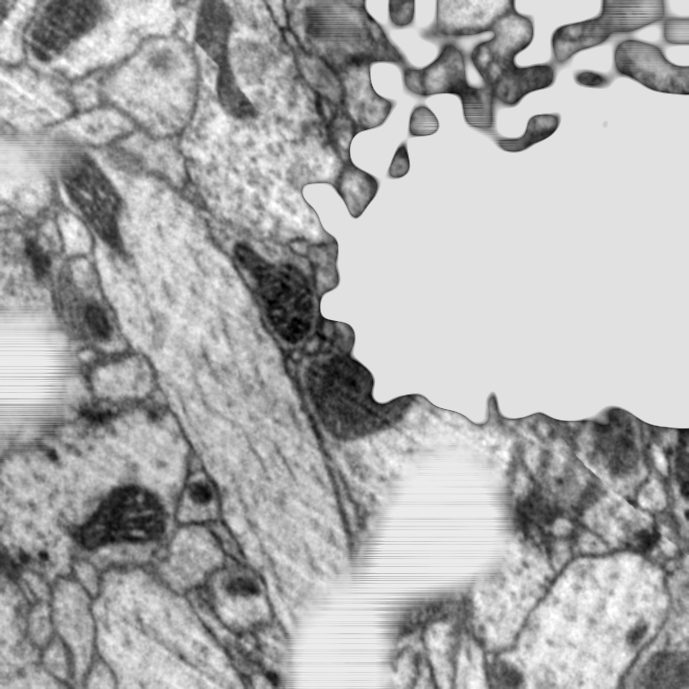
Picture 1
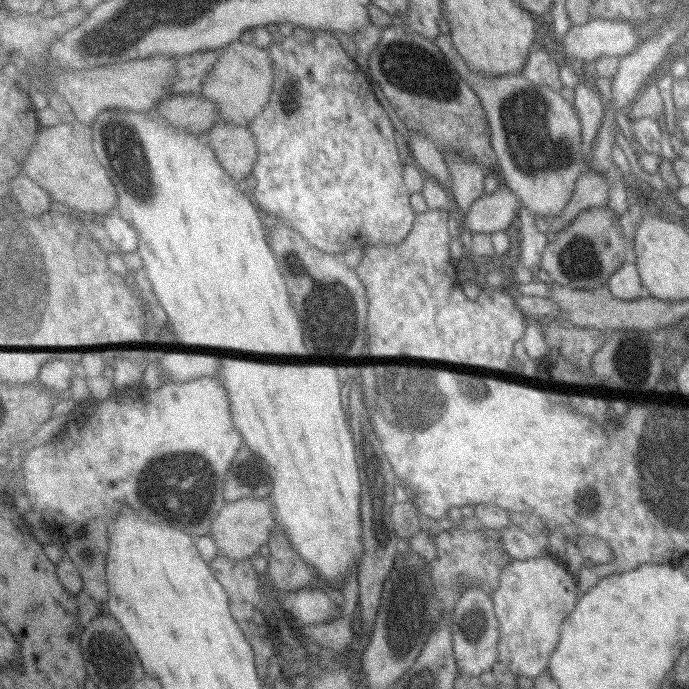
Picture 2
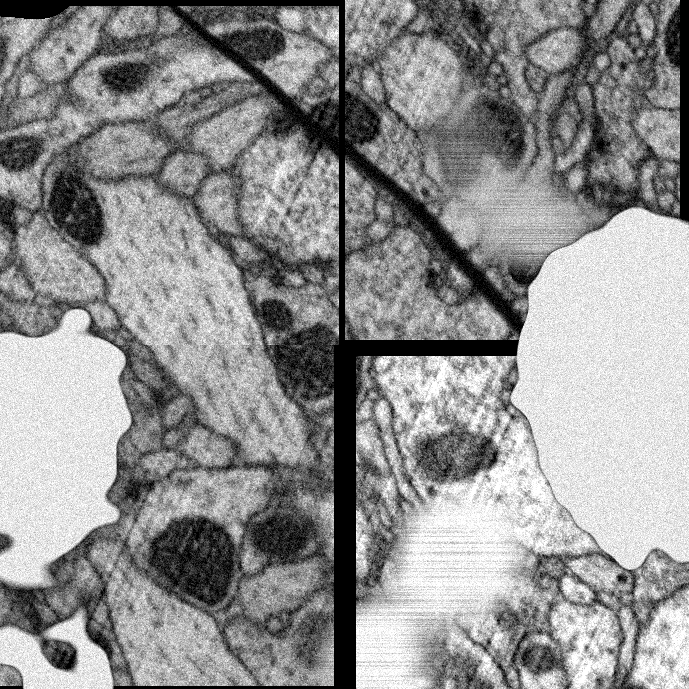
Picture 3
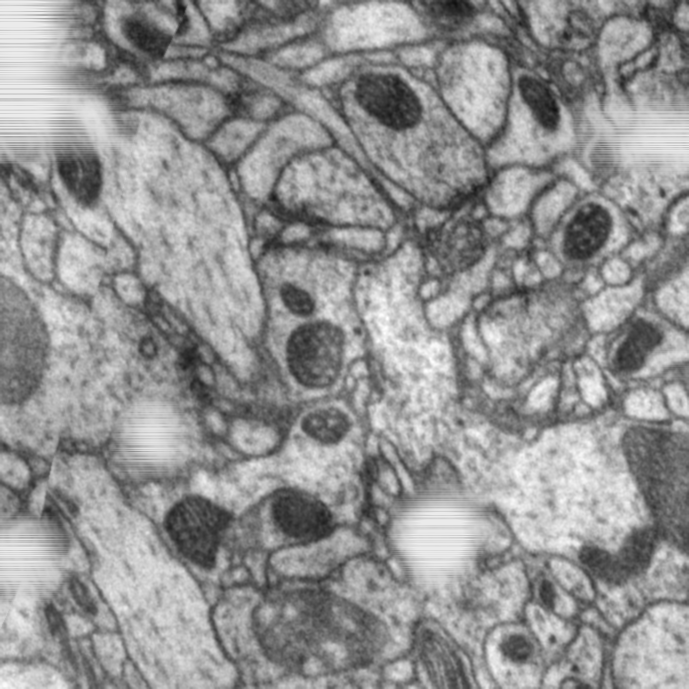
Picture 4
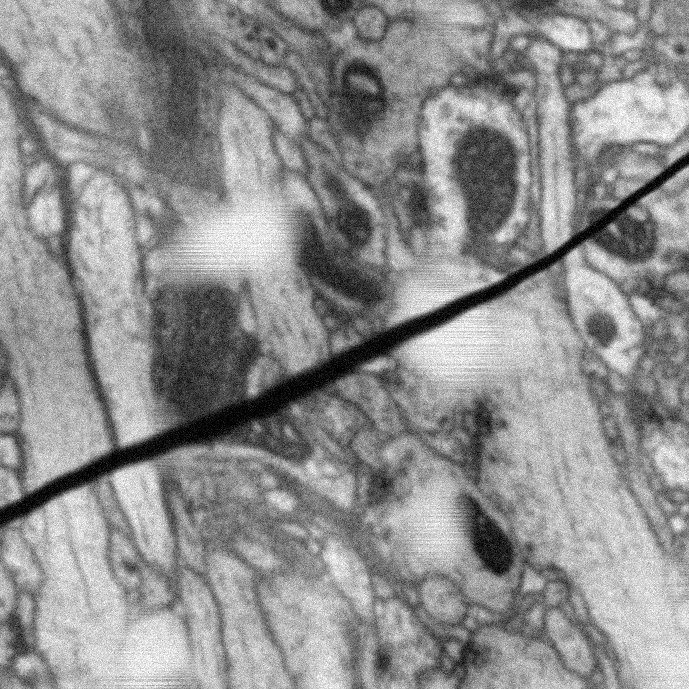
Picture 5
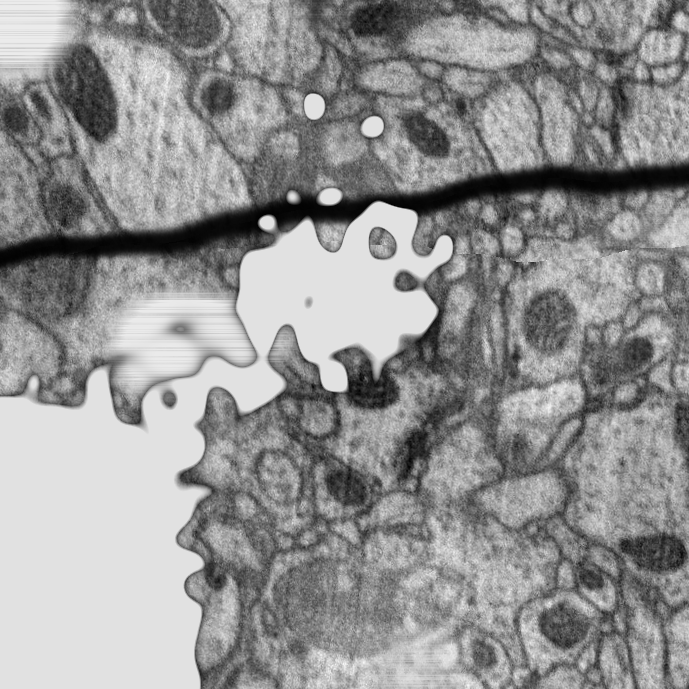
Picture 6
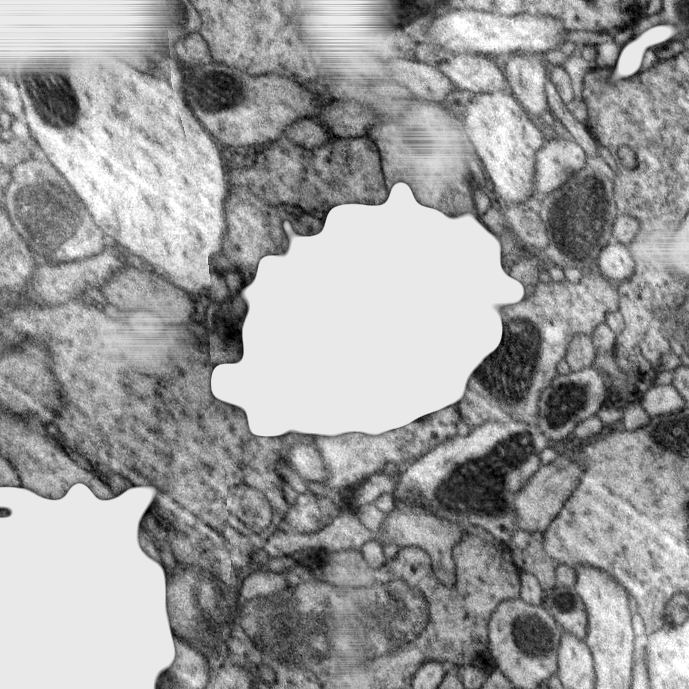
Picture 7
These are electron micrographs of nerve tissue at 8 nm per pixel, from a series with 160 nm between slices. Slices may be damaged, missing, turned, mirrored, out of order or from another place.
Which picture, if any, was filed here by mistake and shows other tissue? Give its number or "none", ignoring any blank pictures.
5

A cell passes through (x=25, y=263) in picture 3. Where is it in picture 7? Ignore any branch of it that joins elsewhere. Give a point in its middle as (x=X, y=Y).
(x=132, y=290)

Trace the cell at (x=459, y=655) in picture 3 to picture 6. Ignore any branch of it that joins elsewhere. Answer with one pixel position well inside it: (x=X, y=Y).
(x=486, y=654)

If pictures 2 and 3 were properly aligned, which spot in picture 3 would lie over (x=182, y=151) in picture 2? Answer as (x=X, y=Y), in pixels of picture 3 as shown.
(x=142, y=225)

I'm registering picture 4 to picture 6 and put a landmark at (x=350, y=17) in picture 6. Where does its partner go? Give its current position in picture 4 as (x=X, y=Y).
(x=329, y=9)

